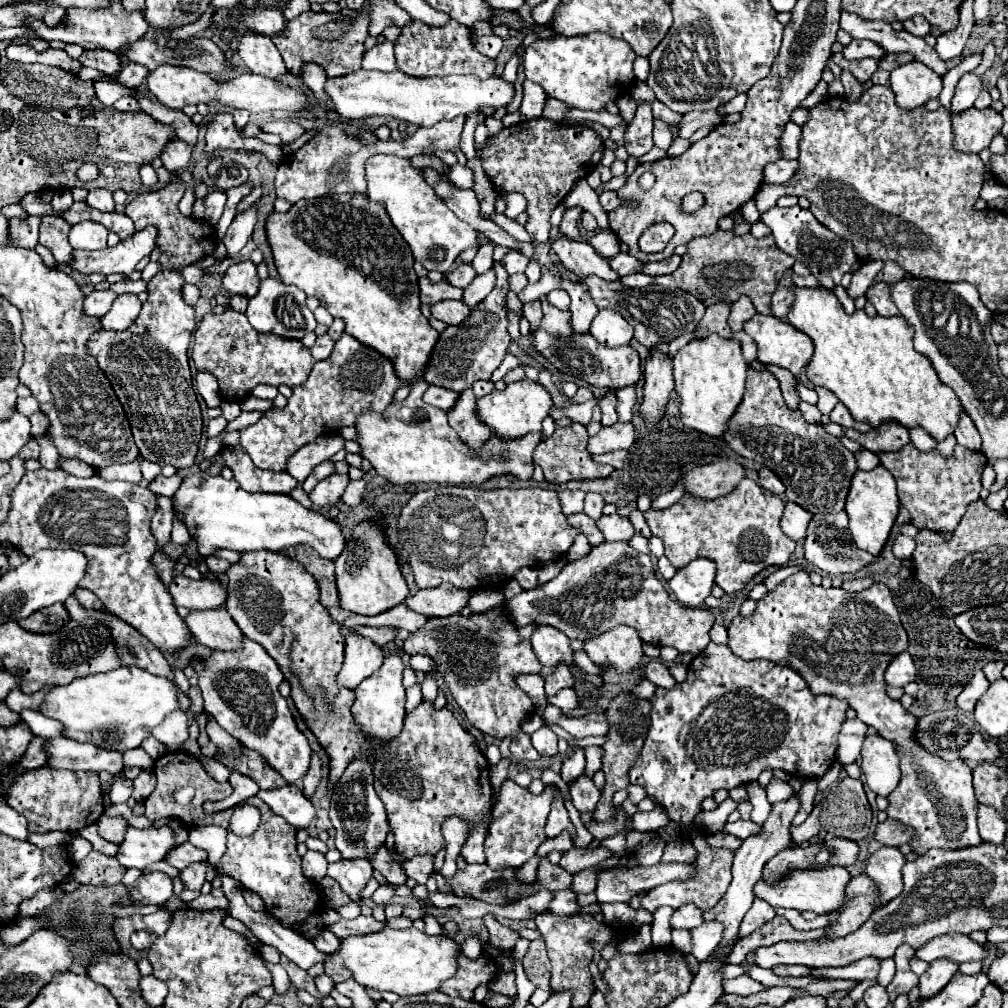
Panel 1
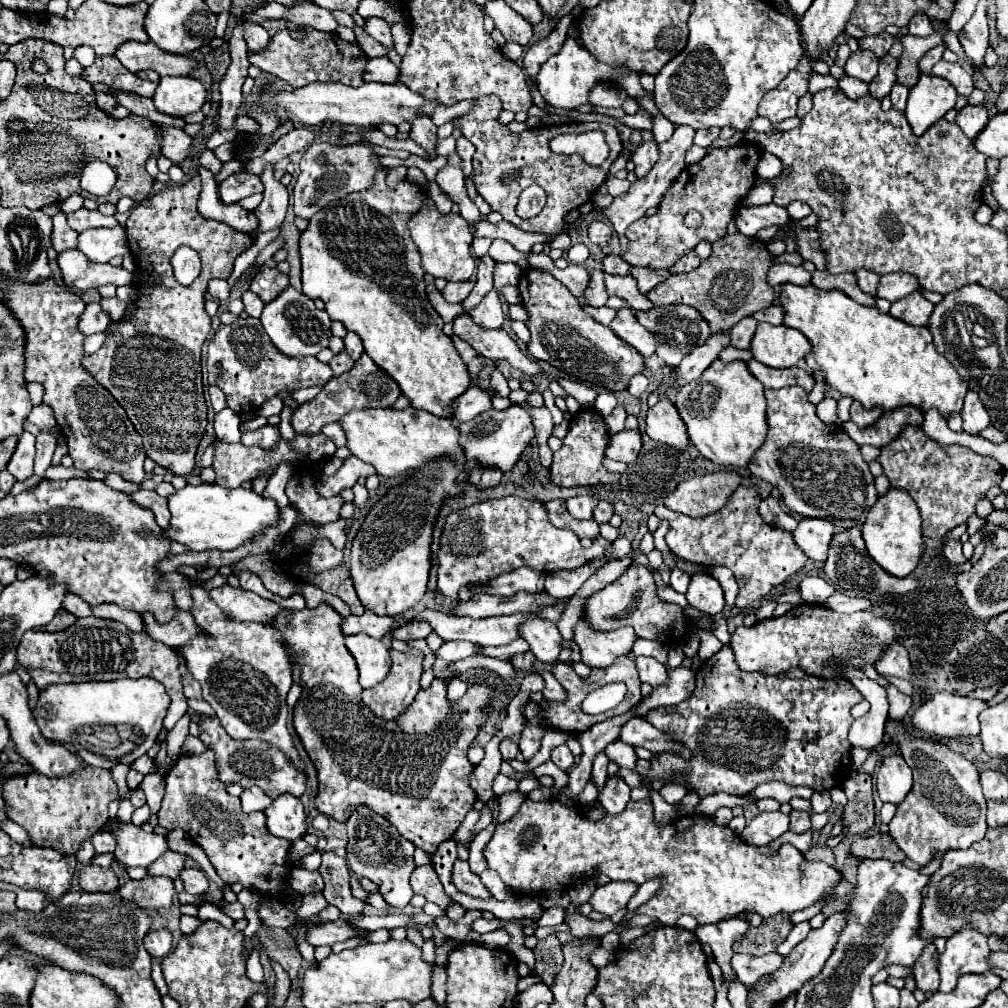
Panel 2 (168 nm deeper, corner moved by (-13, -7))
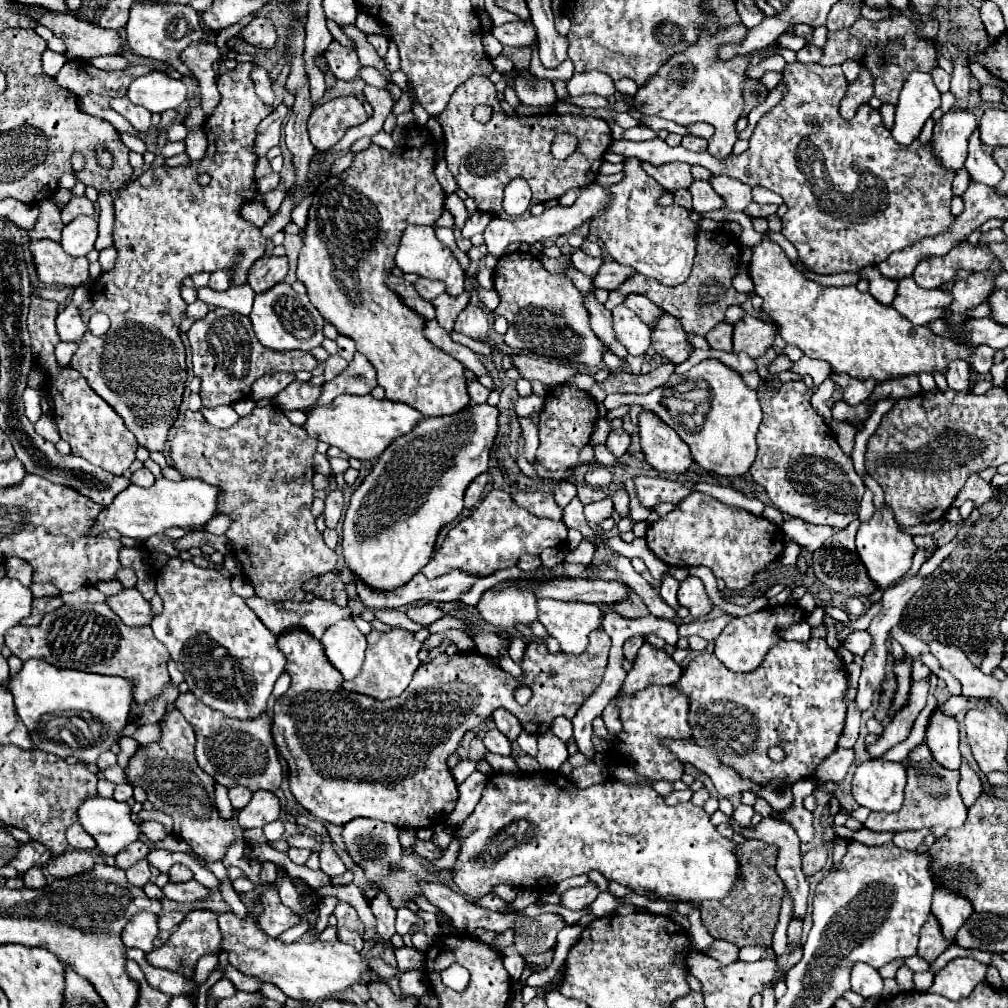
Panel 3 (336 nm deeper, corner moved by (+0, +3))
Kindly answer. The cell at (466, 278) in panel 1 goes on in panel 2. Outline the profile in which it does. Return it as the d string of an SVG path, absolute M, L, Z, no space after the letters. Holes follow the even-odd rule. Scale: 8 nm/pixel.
M465 281L465 283L447 283L445 289L441 291L443 297L449 303L461 303L473 289L473 281Z

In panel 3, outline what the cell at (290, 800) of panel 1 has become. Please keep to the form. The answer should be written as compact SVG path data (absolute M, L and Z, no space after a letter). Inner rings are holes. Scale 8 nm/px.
M256 791L252 801L240 811L238 821L244 829L250 827L264 827L280 817L282 803L274 793L268 791Z

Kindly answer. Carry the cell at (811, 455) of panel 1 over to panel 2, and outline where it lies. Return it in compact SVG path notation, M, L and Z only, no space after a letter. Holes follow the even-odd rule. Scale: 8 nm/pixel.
M801 387L765 389L765 397L769 439L751 459L749 471L773 485L795 515L825 519L839 529L863 525L877 501L877 491L859 445L839 425L825 425Z

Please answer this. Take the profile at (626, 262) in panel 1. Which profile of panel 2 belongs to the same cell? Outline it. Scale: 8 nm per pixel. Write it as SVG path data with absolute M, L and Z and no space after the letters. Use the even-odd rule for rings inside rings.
M605 255L603 271L611 275L629 275L629 263L625 263L619 255Z

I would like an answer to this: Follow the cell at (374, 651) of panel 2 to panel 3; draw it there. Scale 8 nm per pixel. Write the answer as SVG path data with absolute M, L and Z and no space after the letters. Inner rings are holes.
M352 619L338 621L328 627L320 643L324 645L328 661L342 673L344 679L352 679L360 673L368 641L366 635L358 631Z

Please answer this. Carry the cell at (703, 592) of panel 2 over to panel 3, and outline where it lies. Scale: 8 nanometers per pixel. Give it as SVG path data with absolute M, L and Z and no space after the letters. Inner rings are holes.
M688 575L682 583L680 583L680 589L678 589L678 601L682 607L686 607L690 611L692 617L698 617L698 615L706 615L712 611L712 603L706 595L706 589L704 589L704 583L694 577L694 575Z

